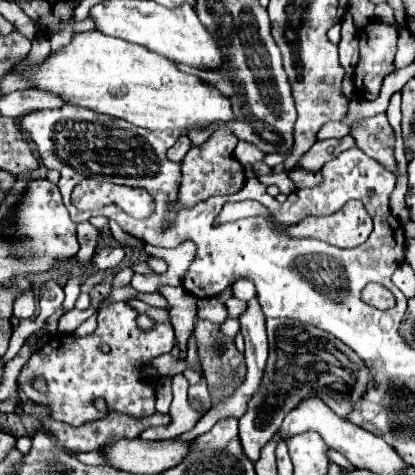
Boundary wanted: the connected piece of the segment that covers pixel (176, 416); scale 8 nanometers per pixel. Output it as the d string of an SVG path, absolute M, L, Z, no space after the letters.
M183 374L173 376L173 402L171 402L171 424L167 426L153 426L143 430L145 440L165 440L165 438L175 438L195 426L195 422L201 418L187 402L187 390L189 382Z

